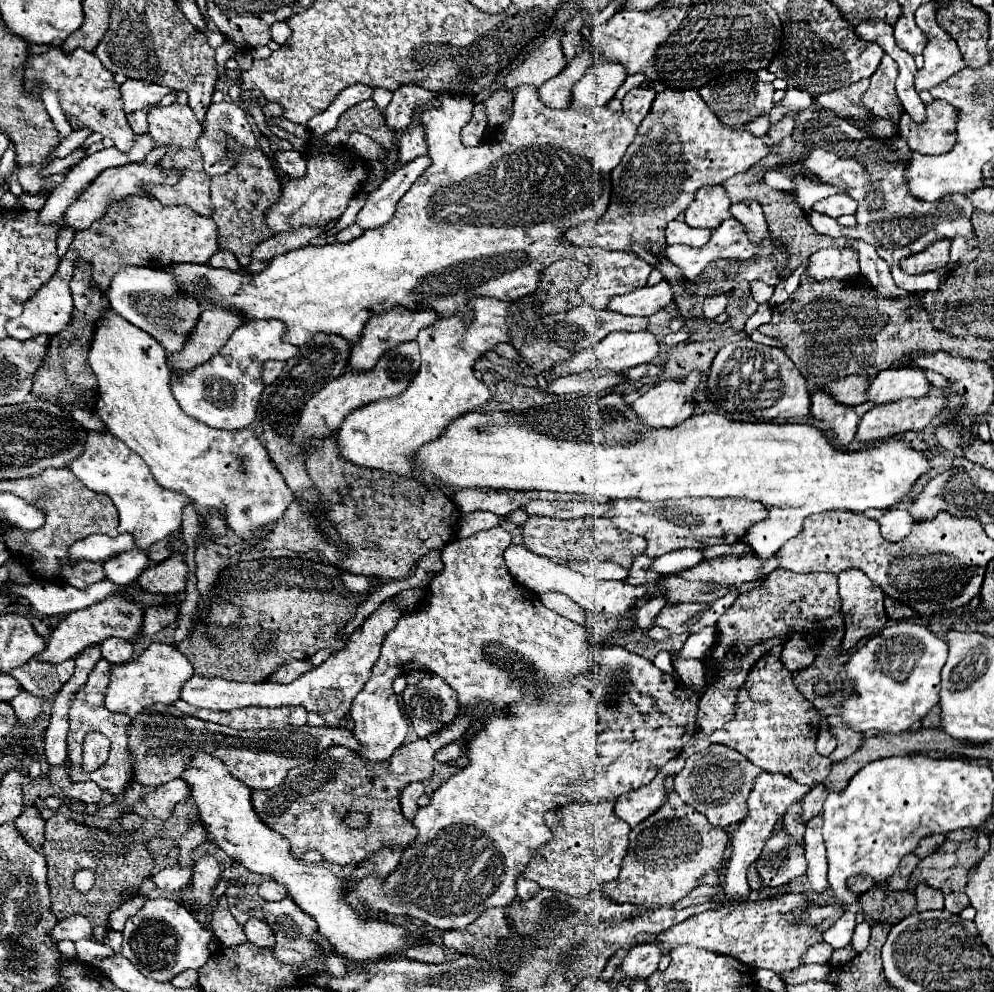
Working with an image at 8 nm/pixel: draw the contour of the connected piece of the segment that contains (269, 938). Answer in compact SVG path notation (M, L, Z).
M248 920L244 924L244 934L248 936L248 940L256 946L268 946L268 948L274 948L276 940L274 940L274 932L270 930L270 926L264 922L264 920Z

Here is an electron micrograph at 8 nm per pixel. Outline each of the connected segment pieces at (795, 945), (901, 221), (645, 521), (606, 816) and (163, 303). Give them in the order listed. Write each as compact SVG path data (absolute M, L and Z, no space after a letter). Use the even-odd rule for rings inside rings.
M792 894L772 898L772 900L756 900L746 904L726 904L718 910L708 910L702 914L692 916L690 920L684 920L682 924L668 928L660 934L646 934L636 936L638 944L656 944L662 948L664 954L672 952L678 946L694 946L704 948L716 954L724 954L730 958L740 960L742 964L750 968L766 968L776 974L788 972L798 968L804 960L802 956L810 946L816 942L822 942L822 934L814 932L806 926L796 926L796 918L804 904L810 902L804 894Z
M814 110L812 120L806 120L804 124L800 124L800 116L796 116L792 136L794 140L810 140L802 170L822 184L836 186L858 202L858 226L846 230L846 238L862 238L876 246L878 256L890 266L904 262L914 252L922 252L938 240L954 240L958 236L974 240L976 234L970 222L972 208L966 196L952 194L946 200L930 204L910 196L902 176L906 160L910 160L910 148L902 138L890 142L874 140L828 110Z
M614 500L610 502L610 510L604 514L616 528L626 530L630 534L642 536L648 540L644 550L646 556L656 558L672 550L680 548L696 548L704 550L706 546L716 544L736 544L752 528L756 522L768 518L768 510L750 500L666 500L666 504L638 504L638 500Z
M604 800L600 804L576 802L562 806L558 810L562 828L552 830L554 838L538 852L522 876L538 882L542 888L552 888L570 896L584 896L614 880L620 874L622 858L629 848L631 830L624 820L614 816L614 802L616 800Z
M126 266L118 270L112 278L110 288L106 290L106 296L110 300L110 308L118 316L146 330L166 348L166 352L176 352L182 348L188 332L192 332L200 316L200 304L196 300L190 300L190 296L186 296L184 292L180 292L174 278L158 268Z

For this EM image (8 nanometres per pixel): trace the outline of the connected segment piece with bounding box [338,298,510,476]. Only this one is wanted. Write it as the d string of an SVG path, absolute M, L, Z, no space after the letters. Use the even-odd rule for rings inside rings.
M478 298L472 308L474 322L470 326L462 326L462 320L454 316L452 320L436 320L430 328L418 334L416 342L420 346L422 366L402 396L358 408L344 420L338 432L338 448L346 460L358 466L408 476L412 474L410 456L414 450L436 440L454 416L472 412L490 398L488 386L474 376L474 362L498 342L510 342L506 326L510 302Z

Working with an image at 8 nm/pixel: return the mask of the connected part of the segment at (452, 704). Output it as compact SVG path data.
M424 674L416 686L406 686L402 698L404 712L420 738L440 732L458 716L456 692L434 674Z

